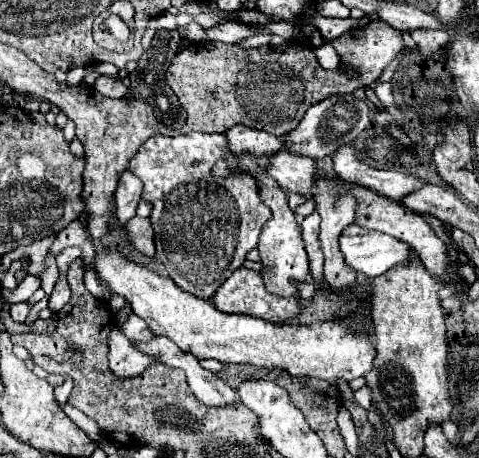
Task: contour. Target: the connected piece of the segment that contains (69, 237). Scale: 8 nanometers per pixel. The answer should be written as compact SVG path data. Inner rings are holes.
M75 219L73 223L69 223L69 227L65 227L63 231L59 231L55 243L51 245L51 253L53 255L59 255L65 247L81 247L83 249L83 259L93 259L95 251L93 251L93 245L89 245L89 237L87 237L87 231L83 229L83 225Z

